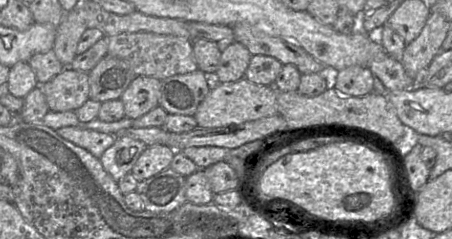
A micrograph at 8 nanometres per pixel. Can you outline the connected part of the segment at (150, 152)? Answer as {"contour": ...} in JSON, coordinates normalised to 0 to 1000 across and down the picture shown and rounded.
{"contour":[[[332,607],[314,636],[292,703],[305,762],[327,749],[372,703],[389,632],[369,607]]]}

